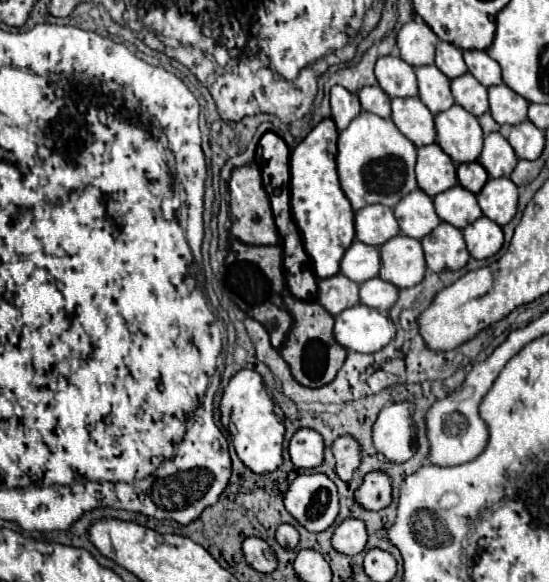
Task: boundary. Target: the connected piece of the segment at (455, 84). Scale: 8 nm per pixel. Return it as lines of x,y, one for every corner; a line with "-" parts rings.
464,73
452,81
452,95
458,105
476,117
488,111
488,89
472,73

